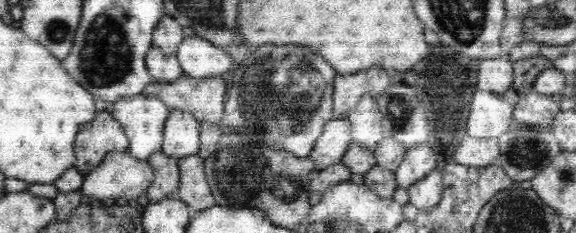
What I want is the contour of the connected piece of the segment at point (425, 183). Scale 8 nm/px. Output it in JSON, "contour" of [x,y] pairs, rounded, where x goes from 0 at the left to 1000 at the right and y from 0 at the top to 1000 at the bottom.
{"contour":[[[753,725],[736,768],[722,777],[719,794],[705,807],[710,867],[727,906],[743,906],[743,897],[750,897],[764,871],[771,798],[767,738],[764,742],[764,734]]]}

